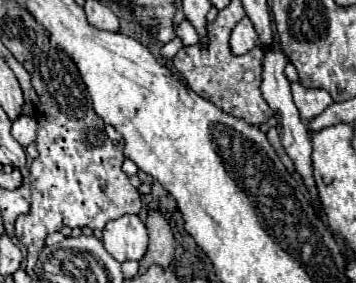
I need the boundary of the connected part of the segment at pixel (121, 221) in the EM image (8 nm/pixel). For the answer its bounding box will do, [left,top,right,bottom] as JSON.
[104,214,148,260]

